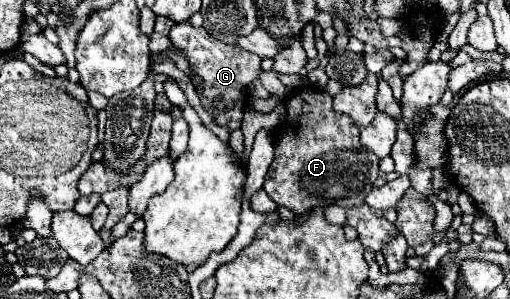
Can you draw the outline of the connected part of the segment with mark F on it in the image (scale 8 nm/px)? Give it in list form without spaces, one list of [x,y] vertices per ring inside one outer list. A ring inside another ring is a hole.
[[[312,86],[296,88],[286,100],[286,108],[288,116],[280,124],[280,128],[286,130],[274,146],[274,160],[264,182],[266,194],[294,214],[330,204],[342,208],[364,204],[372,184],[378,180],[380,160],[374,160],[374,156],[358,144],[358,128],[350,128],[350,120],[334,112],[332,96]]]

